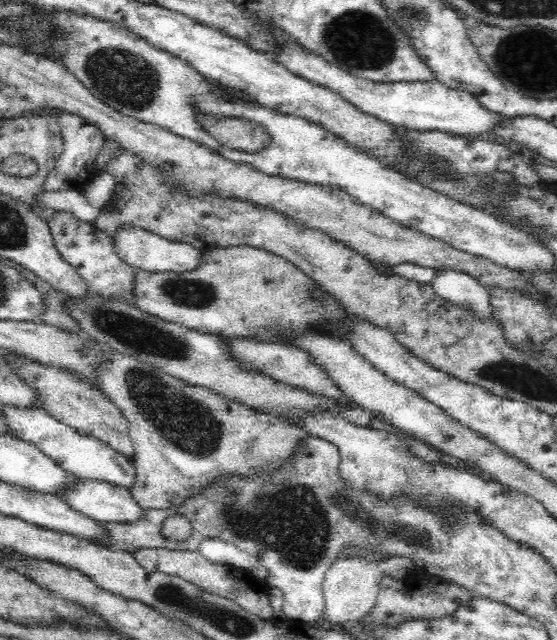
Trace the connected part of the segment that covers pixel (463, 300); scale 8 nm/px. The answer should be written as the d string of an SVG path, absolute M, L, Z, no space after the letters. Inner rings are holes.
M450 268L434 269L435 276L431 286L439 296L442 296L454 306L470 310L470 314L477 315L478 319L488 320L494 318L490 292L478 283L477 279L466 274L450 270Z

